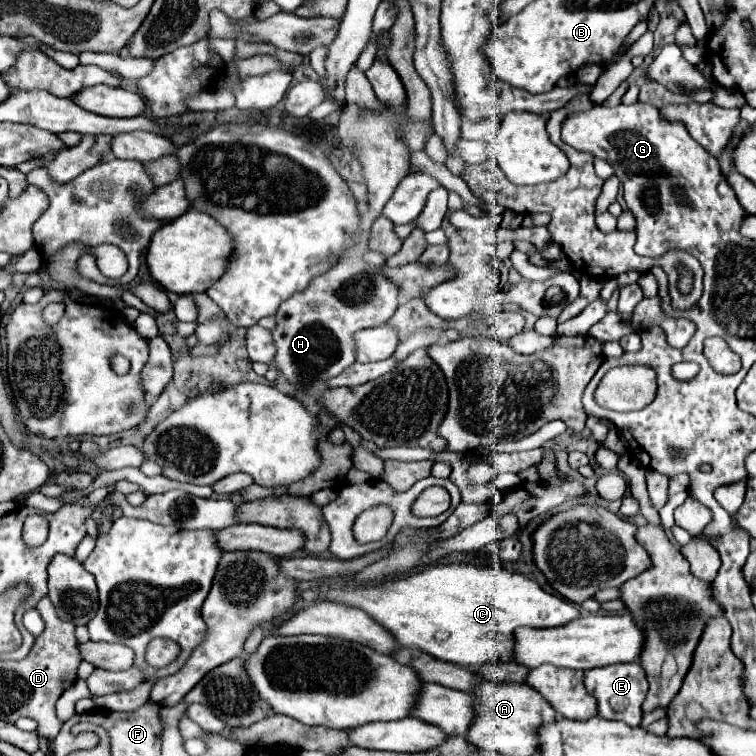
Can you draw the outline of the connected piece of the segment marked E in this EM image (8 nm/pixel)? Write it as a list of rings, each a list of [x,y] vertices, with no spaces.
[[[637,662],[593,668],[593,670],[585,672],[585,688],[589,694],[595,696],[597,710],[599,710],[601,718],[619,720],[619,722],[625,722],[627,726],[639,726],[641,724],[641,718],[643,718],[641,704],[645,700],[649,684],[647,684],[643,668]]]

